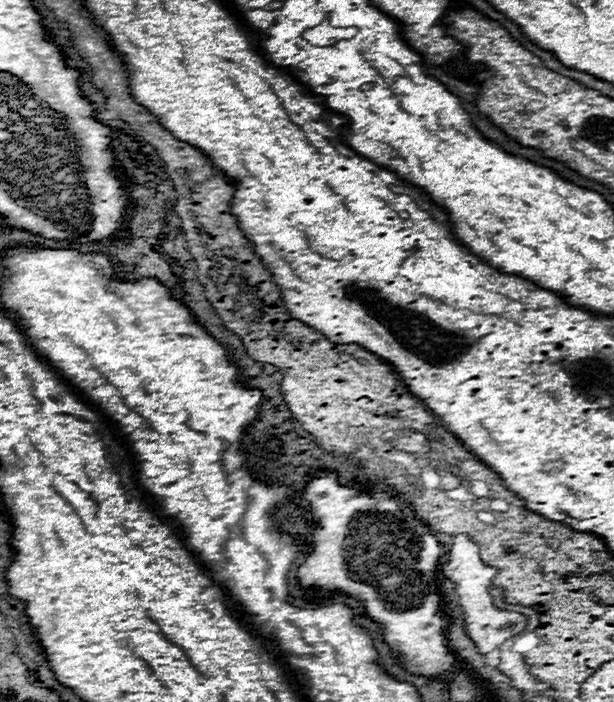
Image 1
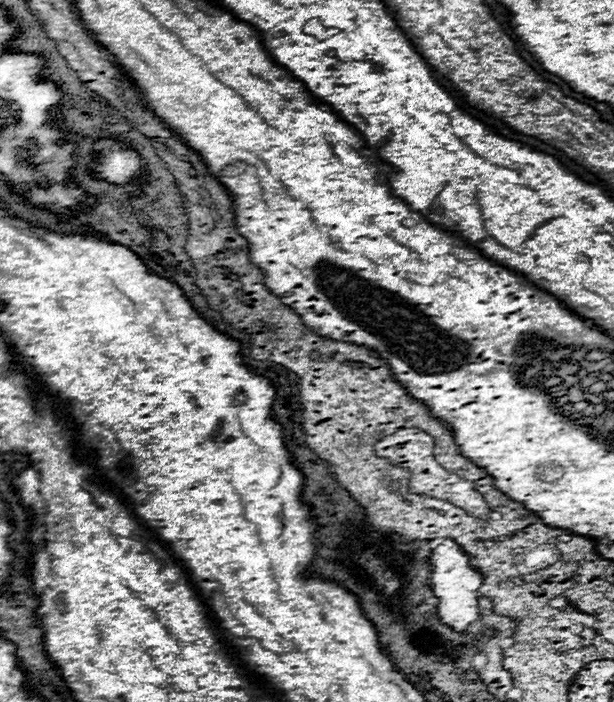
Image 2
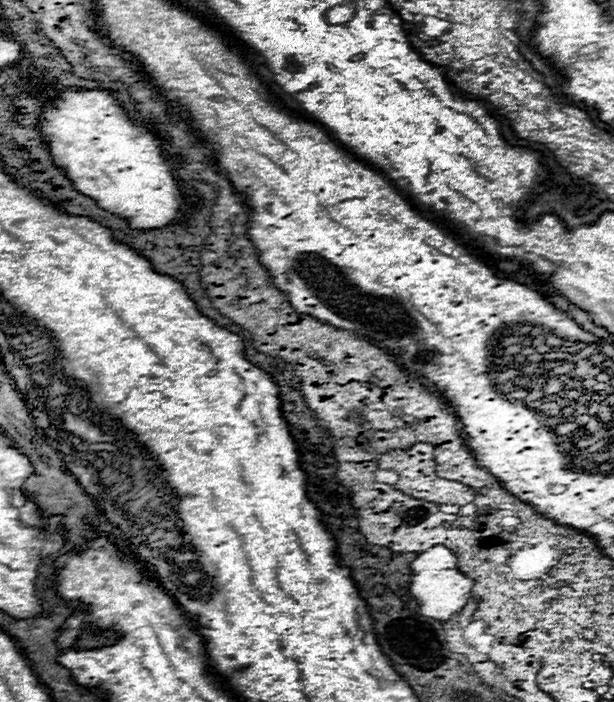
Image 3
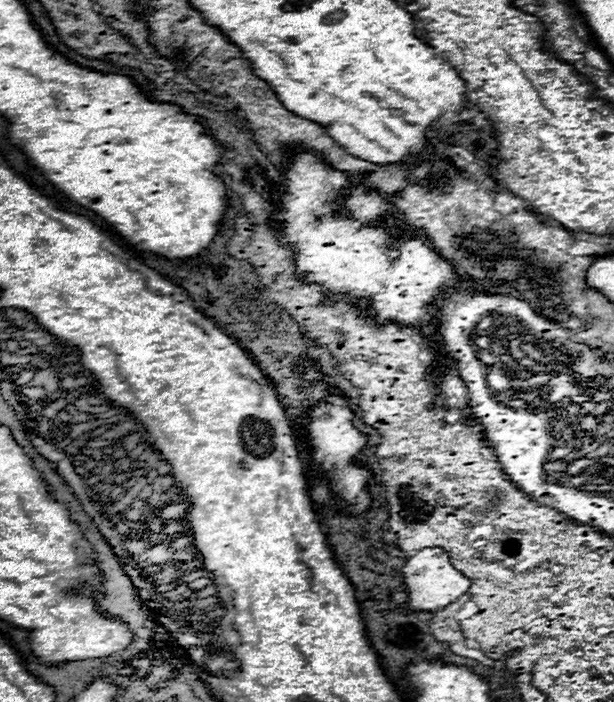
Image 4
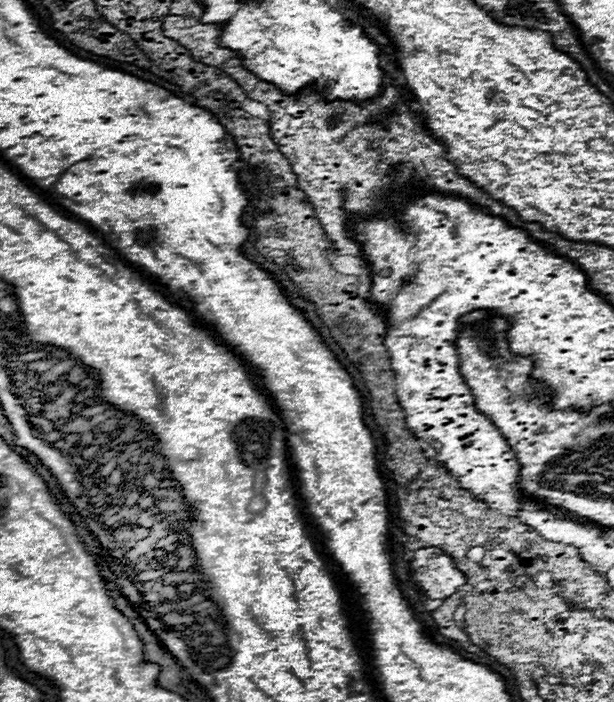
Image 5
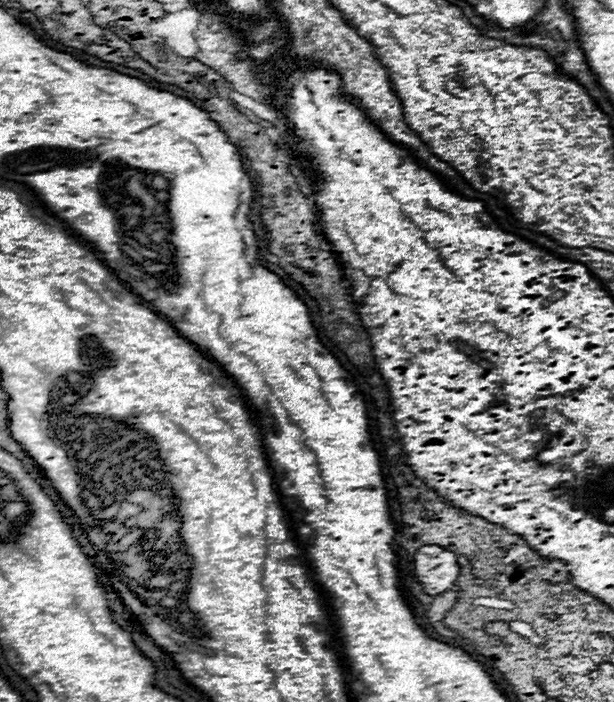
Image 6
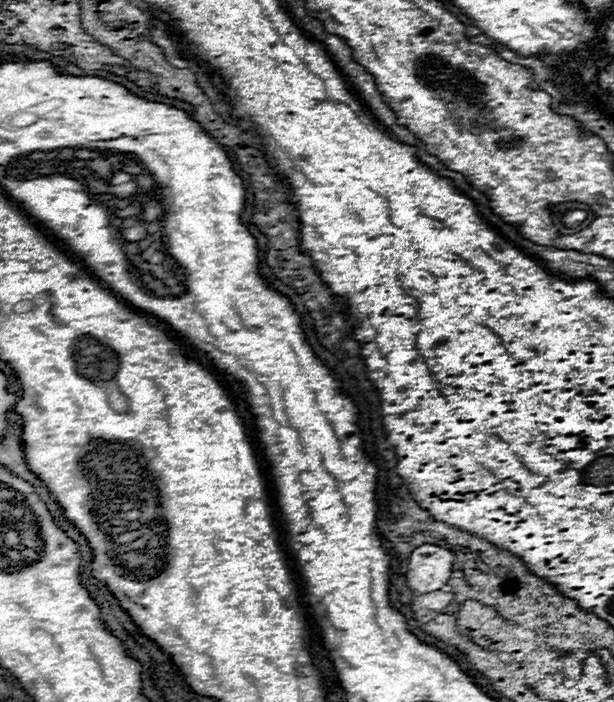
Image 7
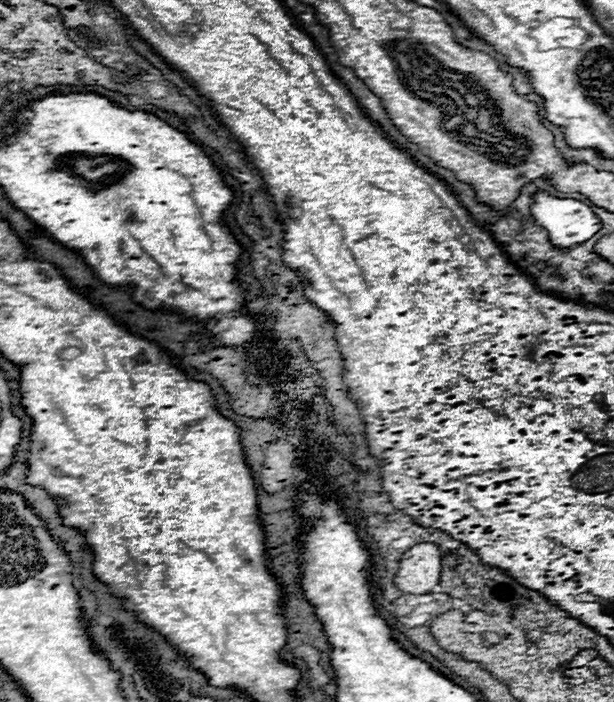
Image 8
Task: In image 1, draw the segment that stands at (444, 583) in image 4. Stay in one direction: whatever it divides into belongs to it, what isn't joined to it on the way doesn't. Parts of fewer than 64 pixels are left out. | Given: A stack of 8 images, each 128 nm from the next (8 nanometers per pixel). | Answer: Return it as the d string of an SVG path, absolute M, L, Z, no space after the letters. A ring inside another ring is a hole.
M458 534L448 550L448 560L442 568L442 574L456 584L456 594L460 598L460 604L464 608L464 622L466 622L466 634L470 640L476 642L482 654L488 654L492 650L498 650L508 638L514 638L516 634L524 632L528 624L528 616L518 612L508 612L494 606L494 600L490 596L490 582L500 570L494 566L488 566L482 562L478 554L478 544L470 540L468 534Z

